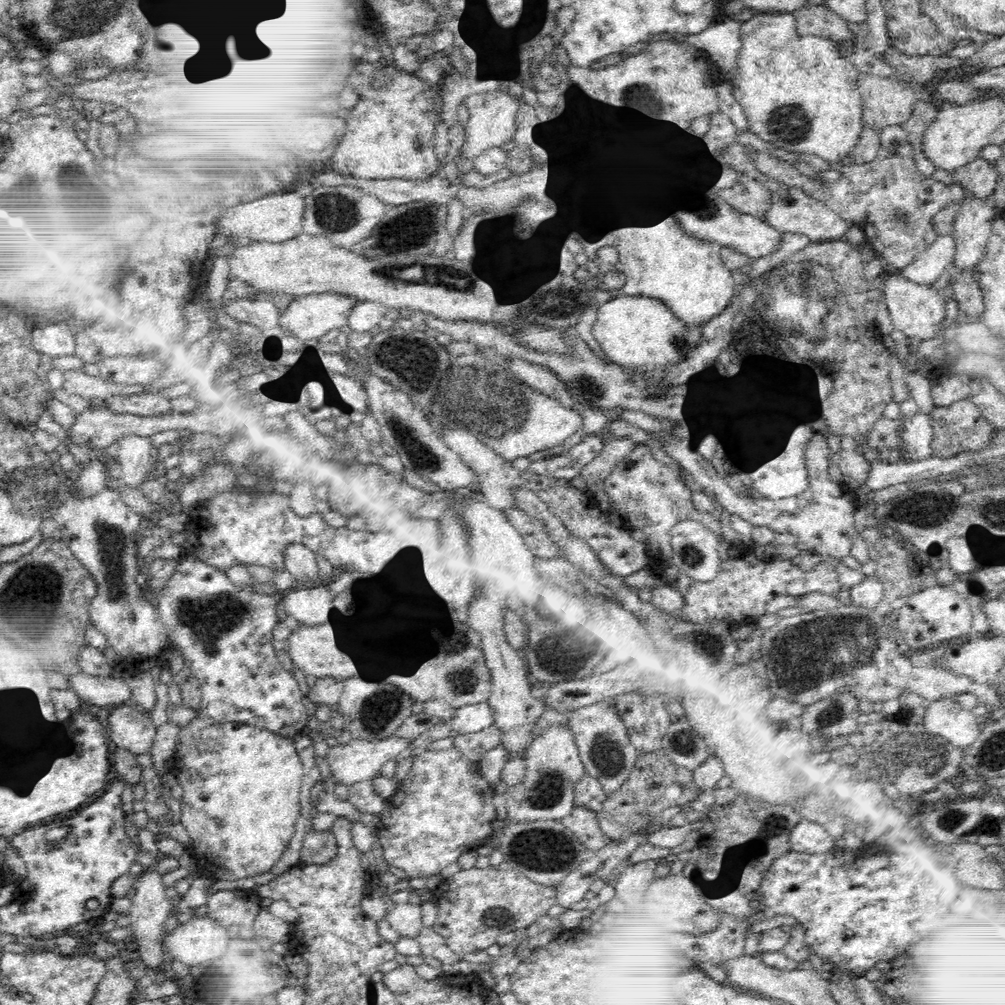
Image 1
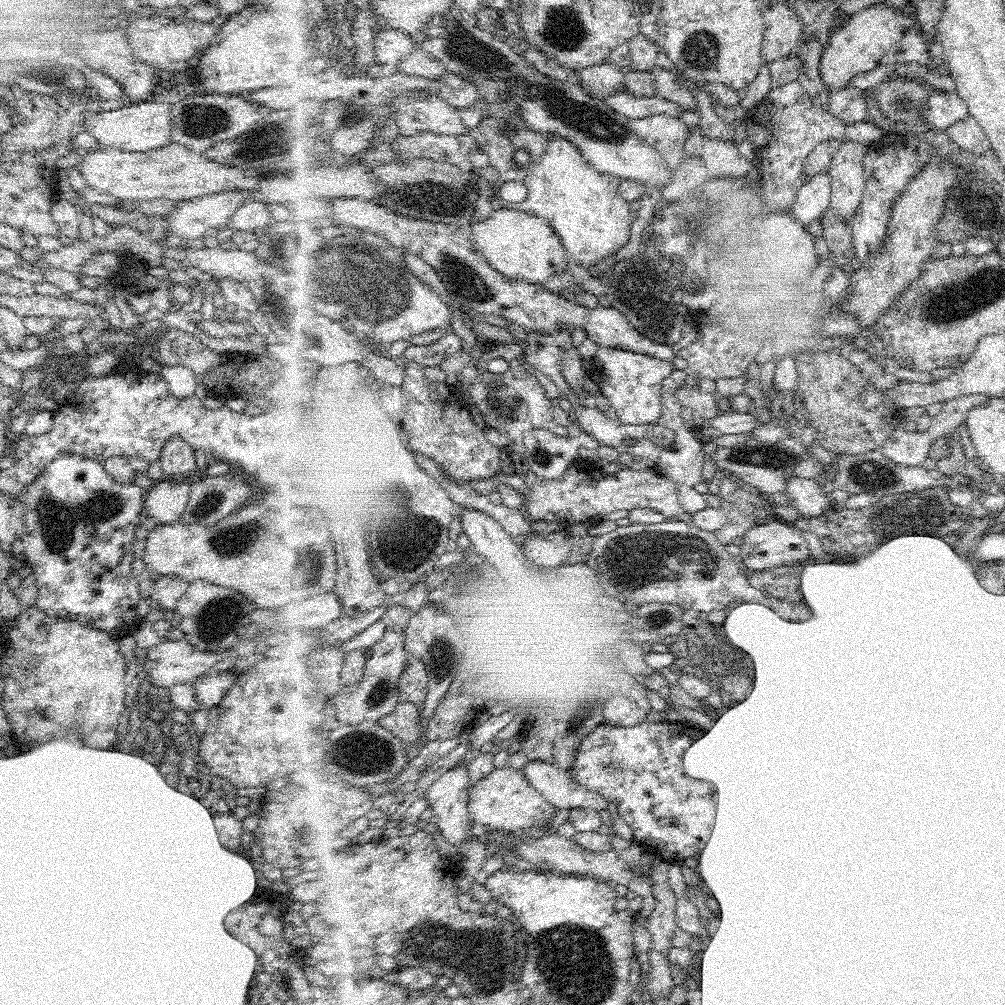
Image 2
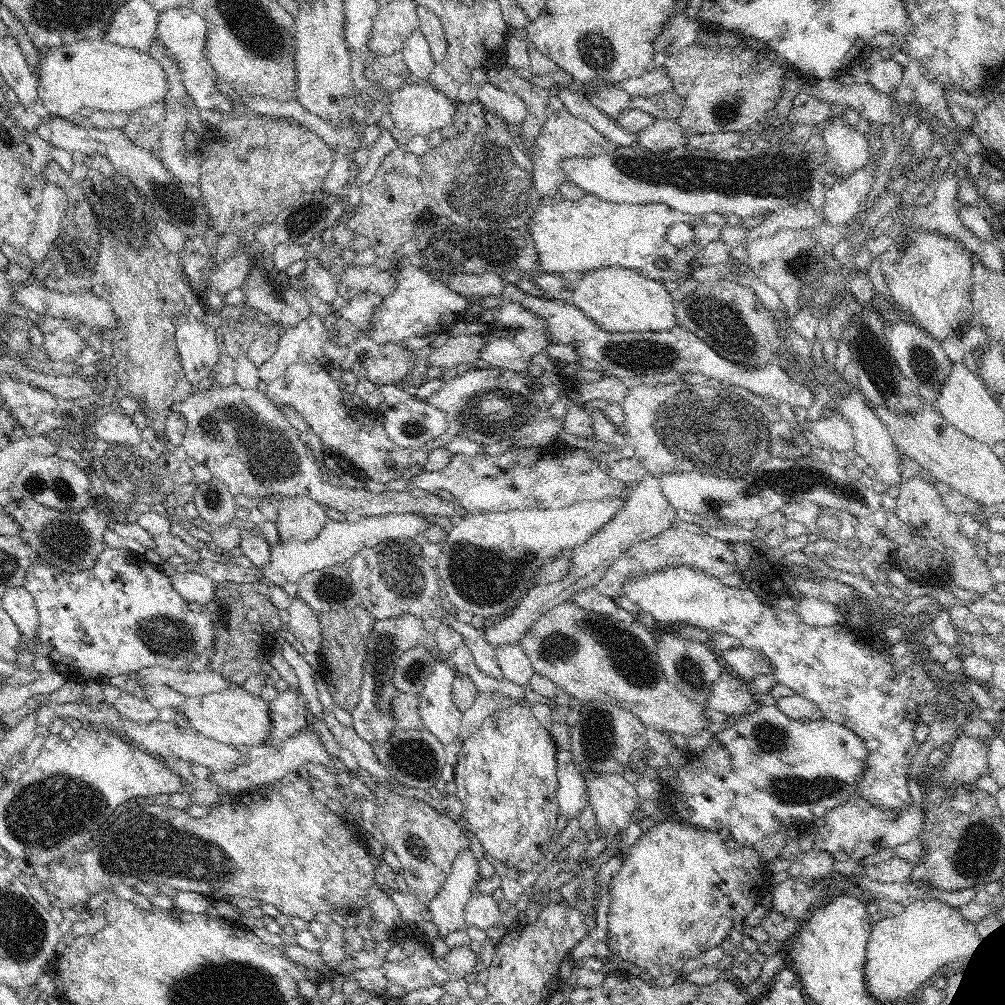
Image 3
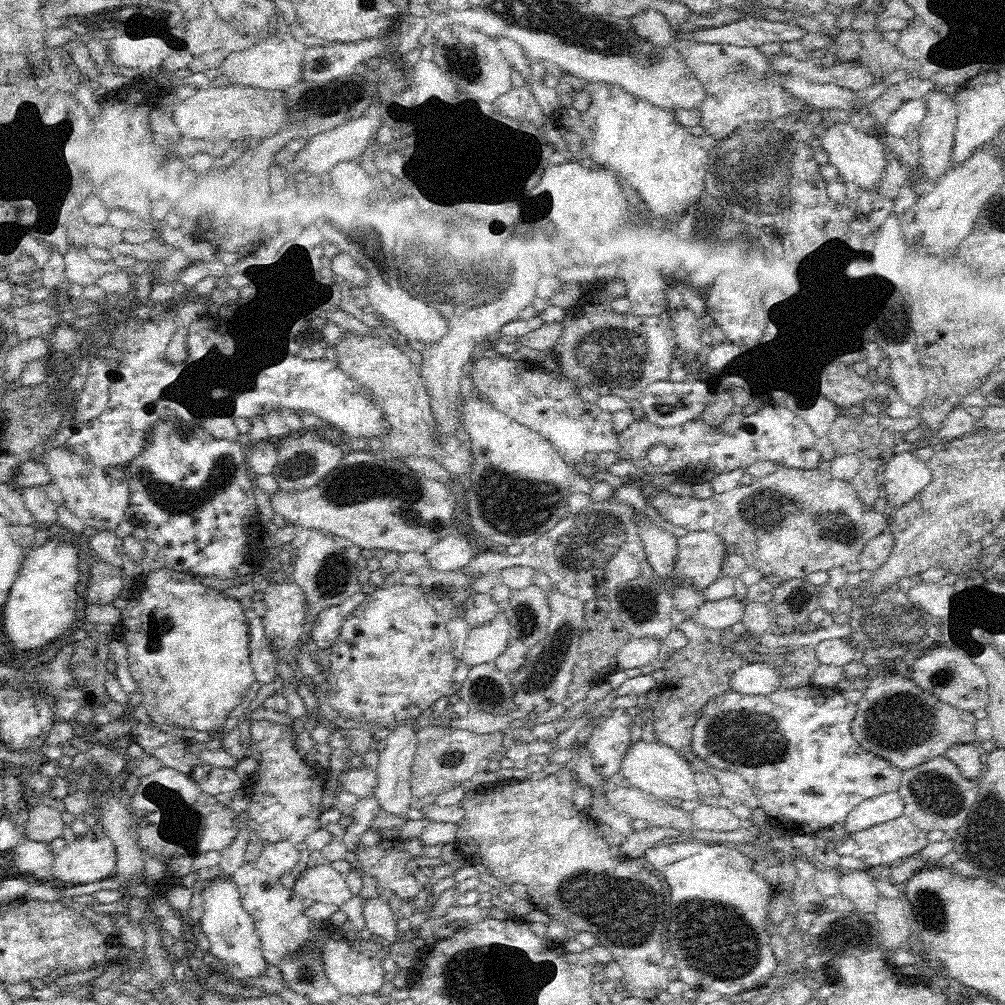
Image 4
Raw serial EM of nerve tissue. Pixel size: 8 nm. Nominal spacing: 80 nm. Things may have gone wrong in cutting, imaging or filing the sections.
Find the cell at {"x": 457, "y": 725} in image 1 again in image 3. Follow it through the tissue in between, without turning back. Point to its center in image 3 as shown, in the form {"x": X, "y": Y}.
{"x": 512, "y": 663}

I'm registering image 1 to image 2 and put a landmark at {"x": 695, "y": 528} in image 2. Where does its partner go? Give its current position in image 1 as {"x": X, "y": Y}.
{"x": 856, "y": 610}

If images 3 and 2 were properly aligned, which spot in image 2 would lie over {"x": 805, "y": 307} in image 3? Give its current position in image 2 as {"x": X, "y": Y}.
{"x": 360, "y": 134}

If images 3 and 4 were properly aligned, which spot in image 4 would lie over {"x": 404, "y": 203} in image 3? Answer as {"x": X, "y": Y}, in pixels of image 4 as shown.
{"x": 810, "y": 242}

